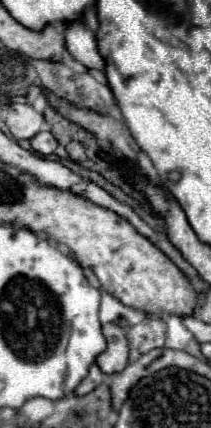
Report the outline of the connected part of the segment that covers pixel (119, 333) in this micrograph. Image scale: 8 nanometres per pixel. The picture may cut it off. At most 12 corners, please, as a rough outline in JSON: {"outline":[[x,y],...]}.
{"outline":[[102,326],[108,348],[96,358],[106,374],[120,372],[130,352],[126,330]]}

